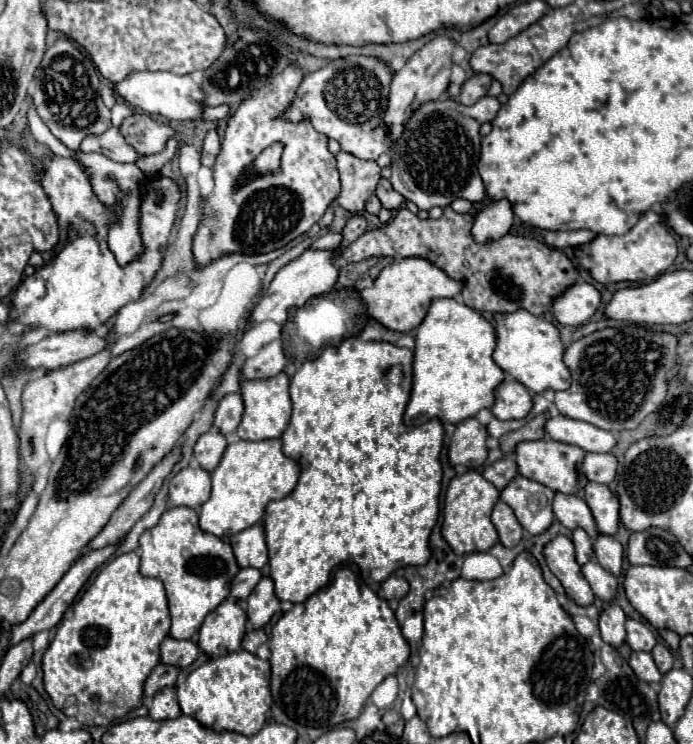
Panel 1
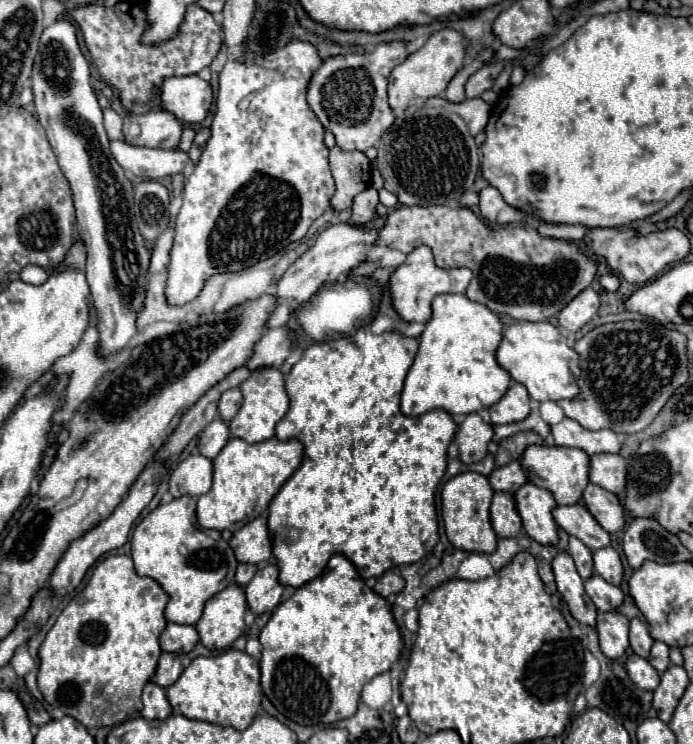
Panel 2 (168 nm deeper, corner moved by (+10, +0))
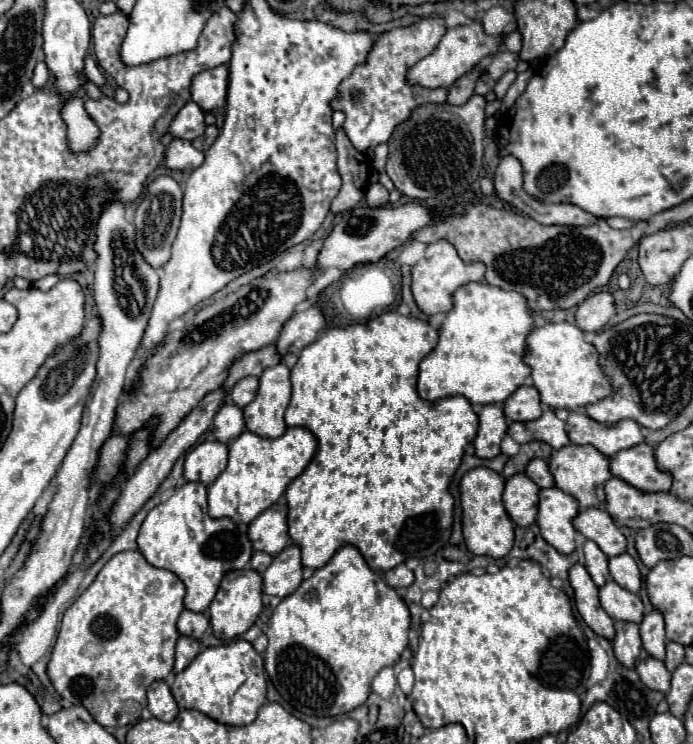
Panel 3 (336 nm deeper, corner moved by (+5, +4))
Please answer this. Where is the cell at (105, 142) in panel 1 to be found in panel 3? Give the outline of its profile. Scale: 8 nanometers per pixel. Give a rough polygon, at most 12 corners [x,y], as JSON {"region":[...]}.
{"region":[[176,138],[166,148],[168,168],[192,172],[204,152]]}

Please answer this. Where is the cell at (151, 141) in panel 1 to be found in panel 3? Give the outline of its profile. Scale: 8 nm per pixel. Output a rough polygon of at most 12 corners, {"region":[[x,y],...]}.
{"region":[[188,102],[174,122],[174,138],[194,140],[206,130],[204,112]]}

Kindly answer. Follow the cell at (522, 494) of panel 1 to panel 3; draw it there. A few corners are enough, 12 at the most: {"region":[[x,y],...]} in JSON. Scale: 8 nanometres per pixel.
{"region":[[560,488],[540,490],[536,524],[562,554],[576,548],[580,506]]}

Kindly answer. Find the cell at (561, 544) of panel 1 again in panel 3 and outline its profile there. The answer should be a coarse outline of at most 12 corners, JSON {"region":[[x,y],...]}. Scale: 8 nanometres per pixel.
{"region":[[582,564],[570,570],[576,608],[608,640],[614,620],[602,610],[598,586]]}

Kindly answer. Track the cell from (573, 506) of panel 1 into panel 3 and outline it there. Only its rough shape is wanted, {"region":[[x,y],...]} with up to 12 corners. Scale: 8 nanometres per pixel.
{"region":[[586,508],[574,528],[608,556],[626,552],[626,538],[602,508]]}

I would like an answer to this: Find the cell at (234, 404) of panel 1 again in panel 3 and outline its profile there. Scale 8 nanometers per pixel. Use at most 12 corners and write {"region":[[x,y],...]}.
{"region":[[258,378],[238,380],[230,392],[236,406],[250,404],[258,390]]}

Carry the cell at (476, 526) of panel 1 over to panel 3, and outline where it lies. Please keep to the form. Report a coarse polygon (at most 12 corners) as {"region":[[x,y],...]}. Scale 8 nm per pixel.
{"region":[[474,468],[460,482],[468,550],[494,560],[514,544],[504,480]]}

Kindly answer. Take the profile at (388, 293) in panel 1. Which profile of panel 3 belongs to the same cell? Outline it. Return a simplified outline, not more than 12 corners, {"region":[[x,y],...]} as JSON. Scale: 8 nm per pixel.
{"region":[[448,240],[412,268],[412,294],[428,316],[450,312],[454,292],[484,280]]}

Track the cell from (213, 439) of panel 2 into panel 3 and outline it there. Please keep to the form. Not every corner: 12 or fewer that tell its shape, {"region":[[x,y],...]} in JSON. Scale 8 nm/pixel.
{"region":[[228,402],[214,418],[218,442],[244,432],[242,408]]}

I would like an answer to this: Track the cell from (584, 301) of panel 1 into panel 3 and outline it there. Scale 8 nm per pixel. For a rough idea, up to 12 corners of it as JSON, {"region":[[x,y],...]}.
{"region":[[612,294],[588,296],[576,312],[584,332],[600,332],[616,314]]}

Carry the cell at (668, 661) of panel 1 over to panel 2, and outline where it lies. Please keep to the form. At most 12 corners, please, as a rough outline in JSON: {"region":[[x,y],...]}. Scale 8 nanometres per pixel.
{"region":[[655,642],[649,664],[661,674],[669,666],[669,646]]}

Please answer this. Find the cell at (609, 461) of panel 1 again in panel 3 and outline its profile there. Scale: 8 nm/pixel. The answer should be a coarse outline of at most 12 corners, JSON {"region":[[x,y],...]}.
{"region":[[646,442],[610,458],[610,470],[644,492],[666,492],[670,472]]}

